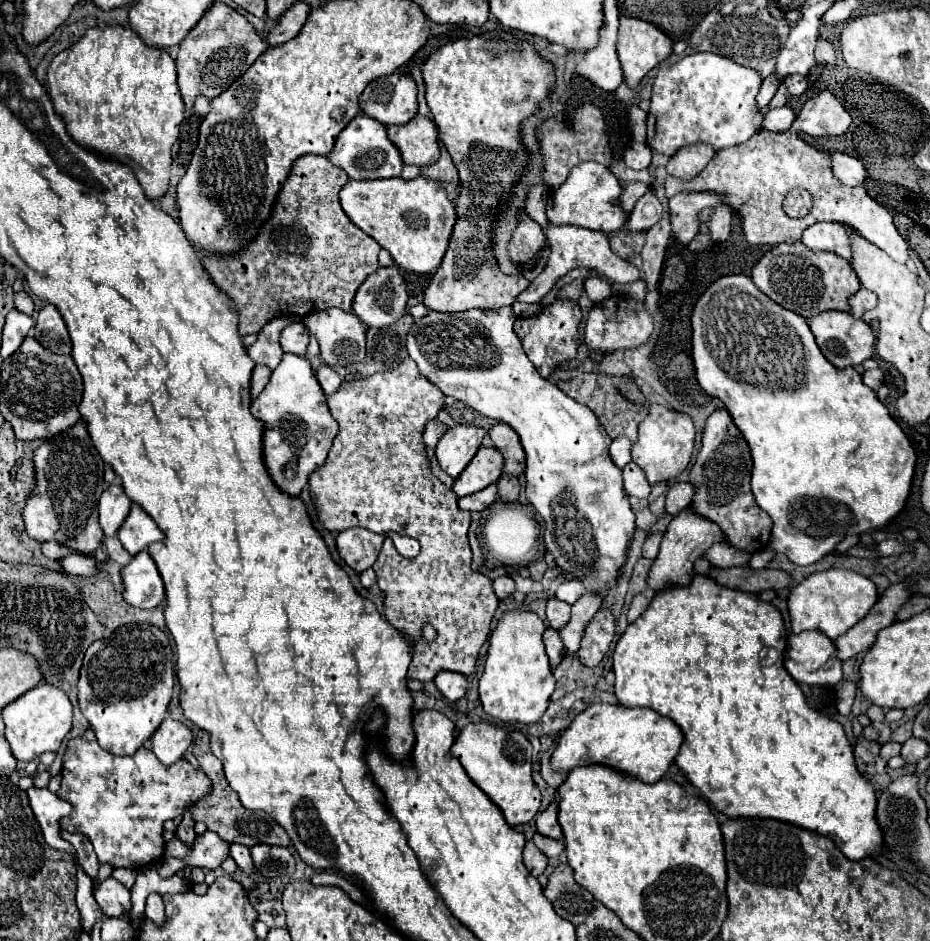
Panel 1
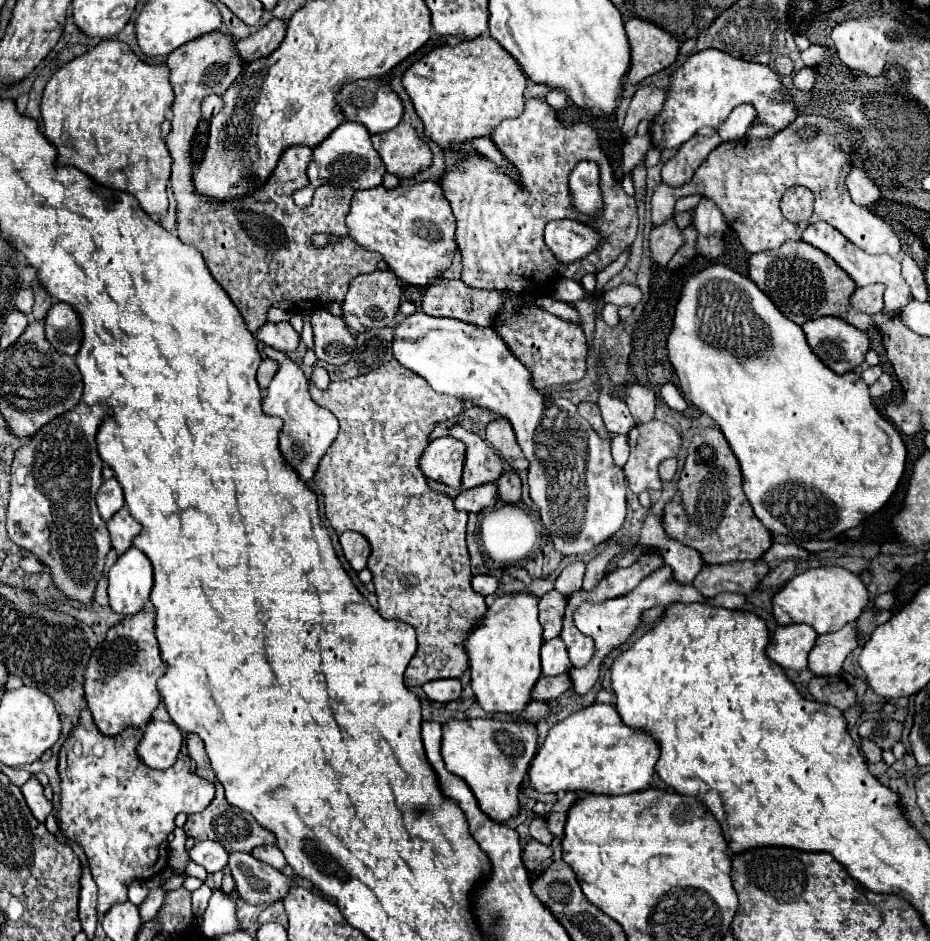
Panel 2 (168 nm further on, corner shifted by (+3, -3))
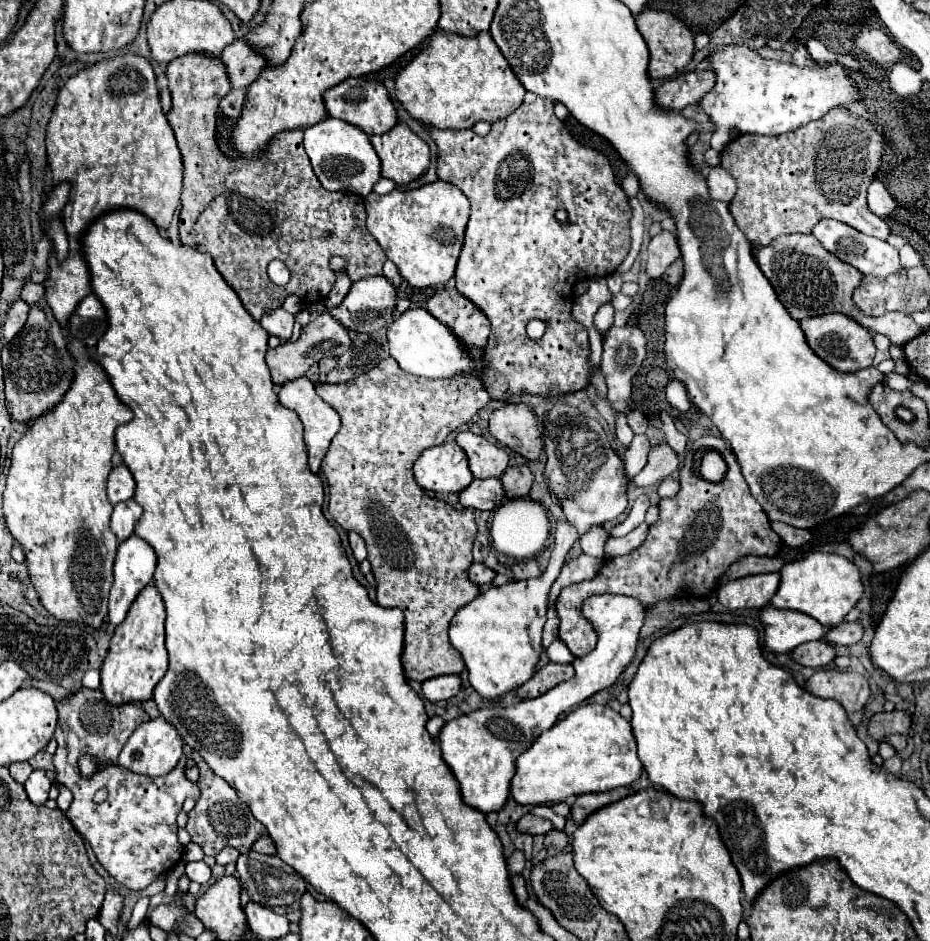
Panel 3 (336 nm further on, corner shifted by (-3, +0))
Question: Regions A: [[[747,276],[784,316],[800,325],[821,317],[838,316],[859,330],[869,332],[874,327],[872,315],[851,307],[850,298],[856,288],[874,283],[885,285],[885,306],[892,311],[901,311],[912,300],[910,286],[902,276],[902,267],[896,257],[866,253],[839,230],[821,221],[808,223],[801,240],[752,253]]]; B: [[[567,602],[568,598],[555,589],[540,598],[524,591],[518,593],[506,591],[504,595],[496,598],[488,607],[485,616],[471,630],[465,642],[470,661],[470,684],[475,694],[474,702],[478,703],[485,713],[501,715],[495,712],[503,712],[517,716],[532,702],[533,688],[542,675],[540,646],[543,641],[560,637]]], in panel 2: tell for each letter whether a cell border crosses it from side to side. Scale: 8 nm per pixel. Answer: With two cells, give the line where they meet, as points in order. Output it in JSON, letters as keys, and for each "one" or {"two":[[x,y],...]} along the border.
{"A":{"two":[[801,239],[826,253],[858,286]]},"B":{"two":[[539,598],[537,600],[537,616],[543,630],[543,640]]}}

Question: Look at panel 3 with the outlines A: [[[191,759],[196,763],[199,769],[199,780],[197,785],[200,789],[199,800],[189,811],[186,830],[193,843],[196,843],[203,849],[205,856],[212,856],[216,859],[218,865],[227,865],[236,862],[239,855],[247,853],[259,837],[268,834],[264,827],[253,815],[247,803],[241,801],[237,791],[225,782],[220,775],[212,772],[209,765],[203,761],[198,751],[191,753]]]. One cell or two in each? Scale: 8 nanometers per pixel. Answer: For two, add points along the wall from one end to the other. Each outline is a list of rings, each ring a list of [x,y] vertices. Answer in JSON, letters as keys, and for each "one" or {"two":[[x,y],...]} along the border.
{"A":{"two":[[240,853],[234,847],[225,846],[215,857]]}}

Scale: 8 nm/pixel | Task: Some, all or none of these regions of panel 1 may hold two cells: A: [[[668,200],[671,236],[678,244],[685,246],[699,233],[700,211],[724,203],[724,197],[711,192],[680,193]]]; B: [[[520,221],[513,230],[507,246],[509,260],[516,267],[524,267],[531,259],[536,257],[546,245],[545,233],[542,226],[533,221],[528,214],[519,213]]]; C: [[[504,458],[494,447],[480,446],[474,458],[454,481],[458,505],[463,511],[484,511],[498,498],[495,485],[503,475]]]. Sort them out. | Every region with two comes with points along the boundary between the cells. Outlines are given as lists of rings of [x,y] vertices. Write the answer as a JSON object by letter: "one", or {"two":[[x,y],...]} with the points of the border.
{"A":"one","B":"one","C":{"two":[[494,484],[488,484],[479,491],[465,494],[459,498]]}}

